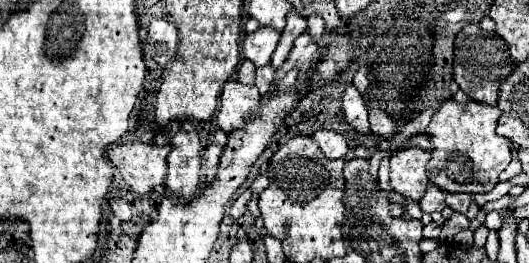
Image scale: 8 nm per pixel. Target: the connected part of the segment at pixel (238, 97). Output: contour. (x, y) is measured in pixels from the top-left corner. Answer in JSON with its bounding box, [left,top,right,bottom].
[215,81,261,133]

